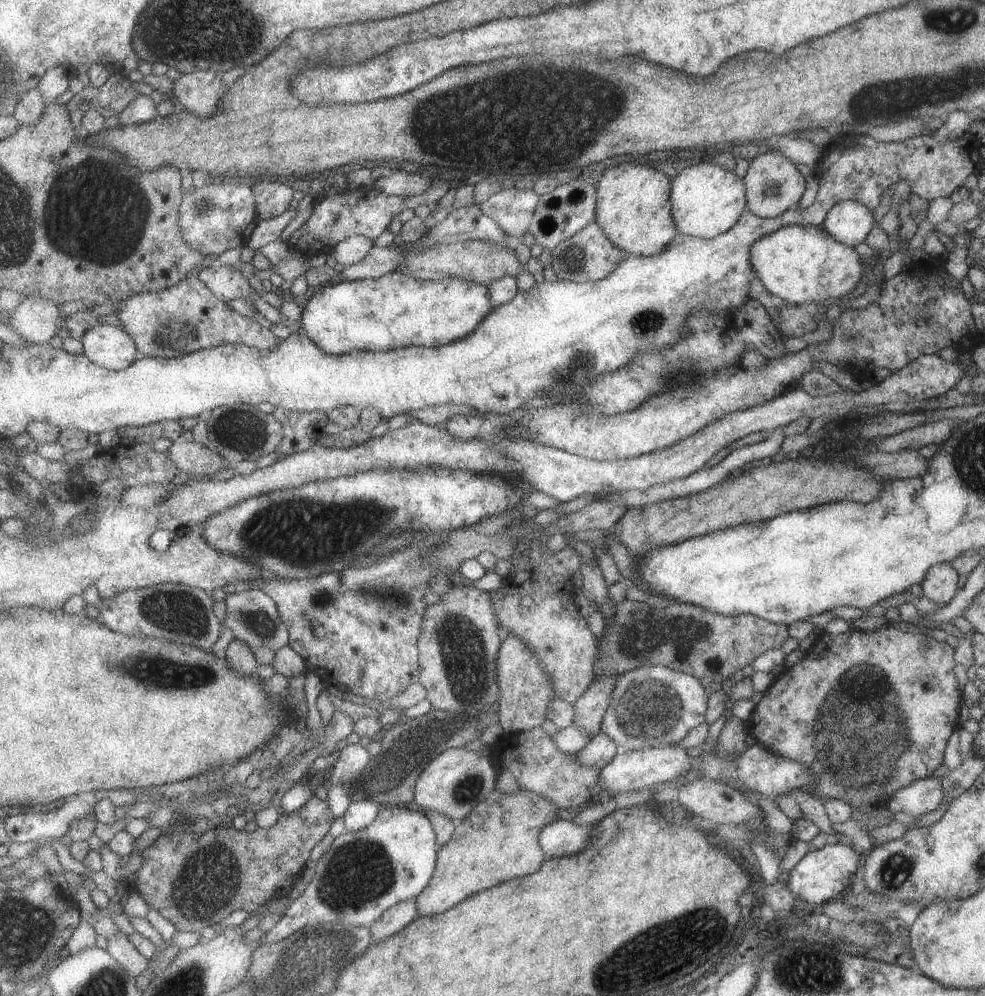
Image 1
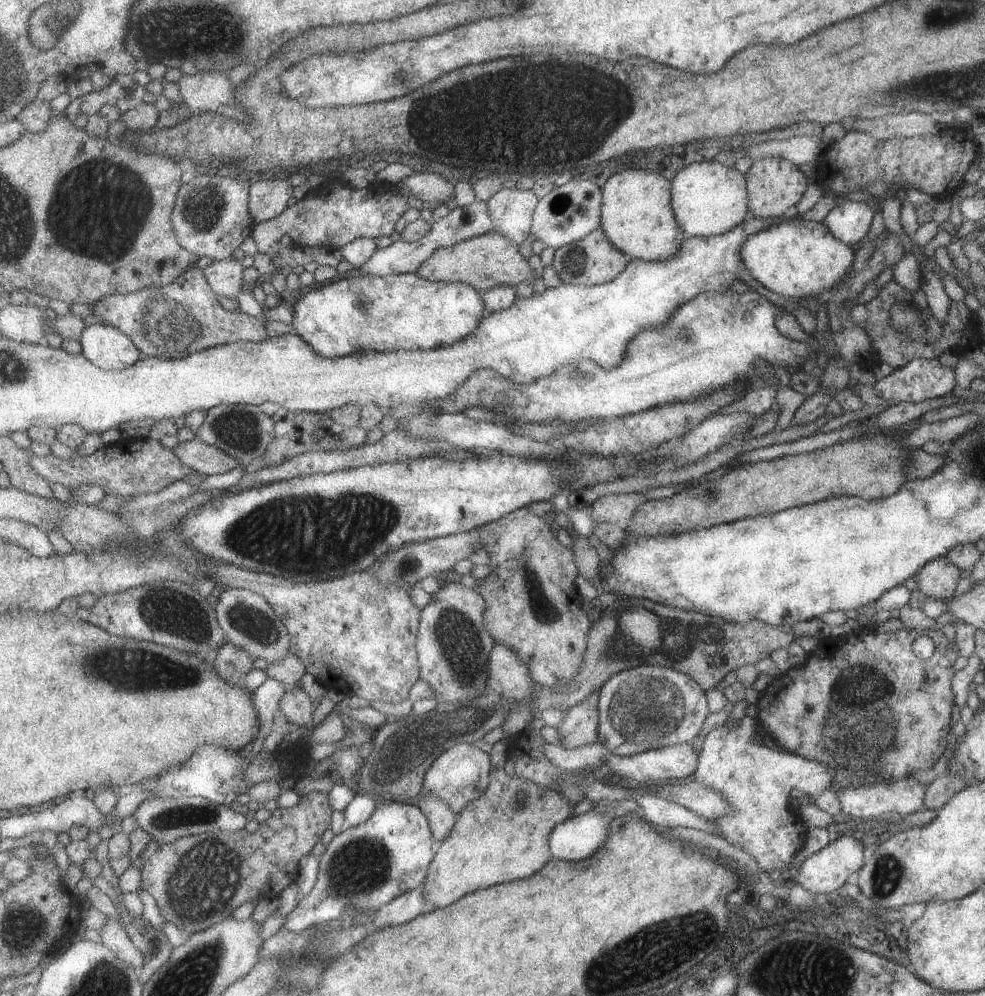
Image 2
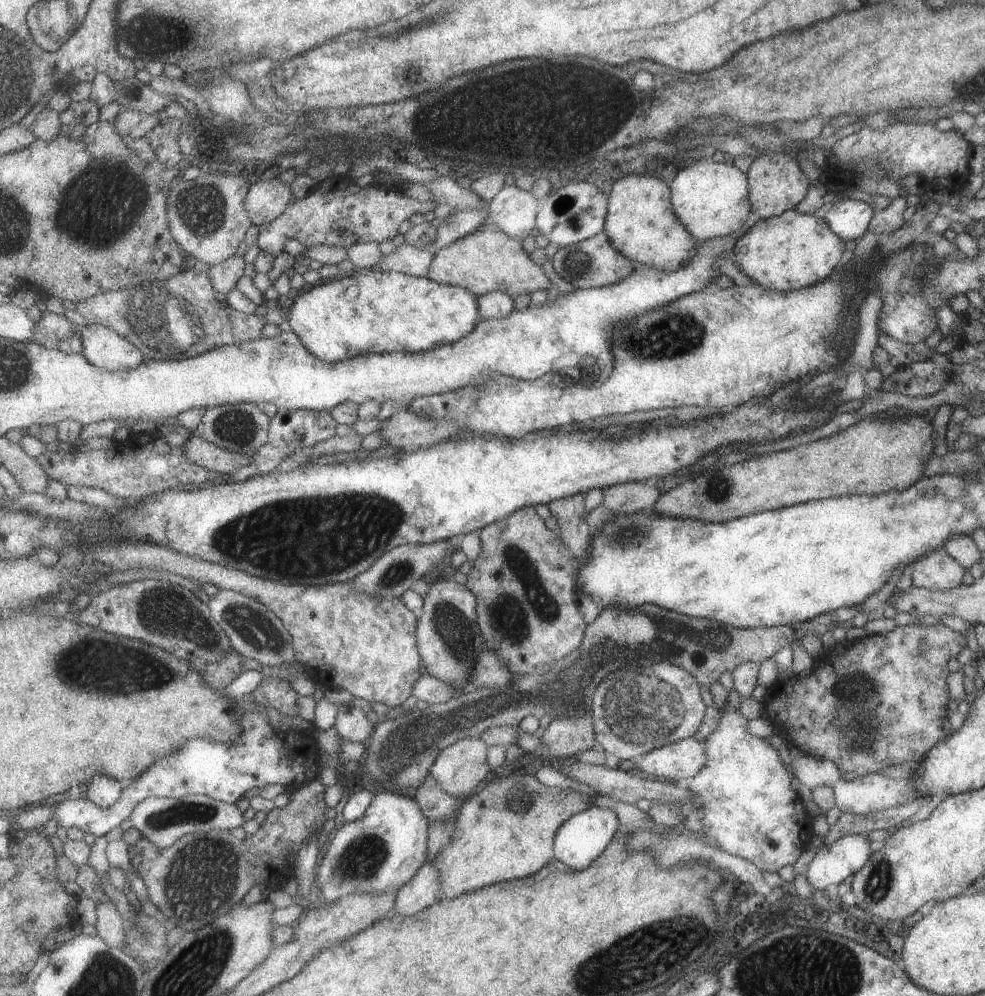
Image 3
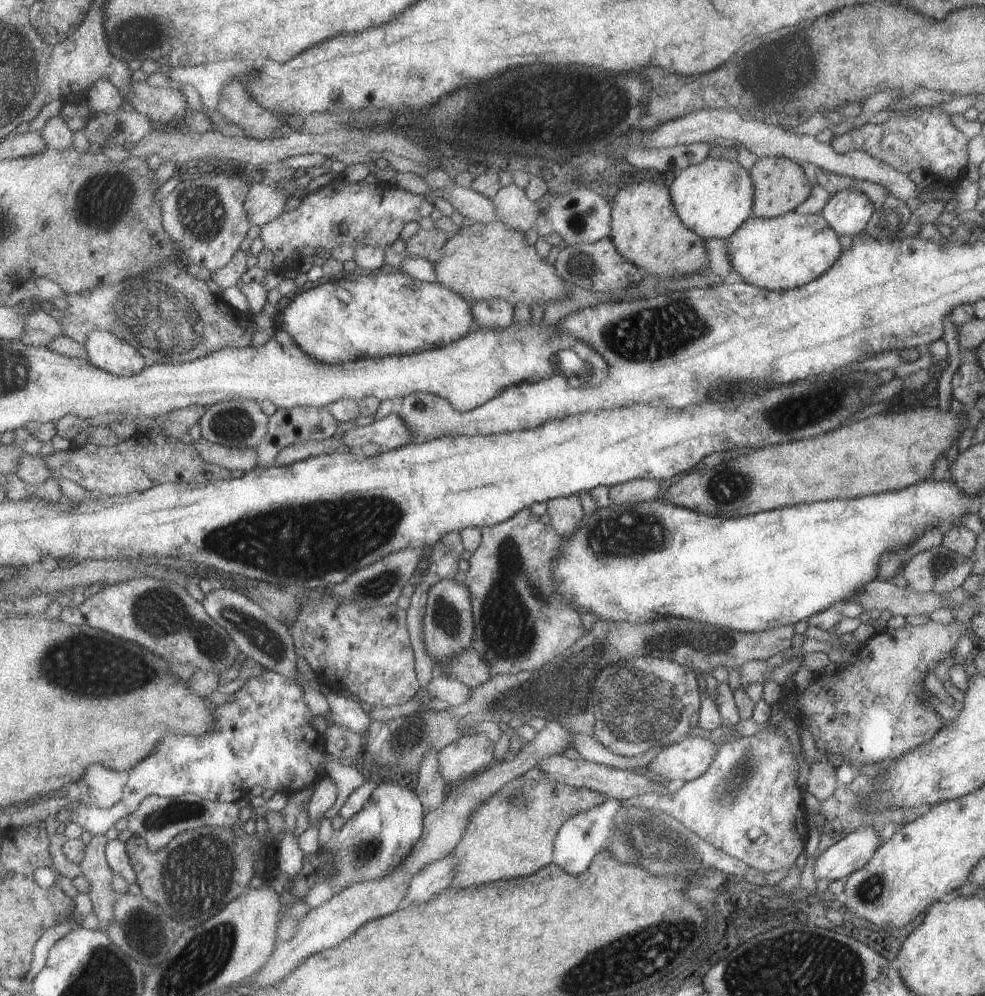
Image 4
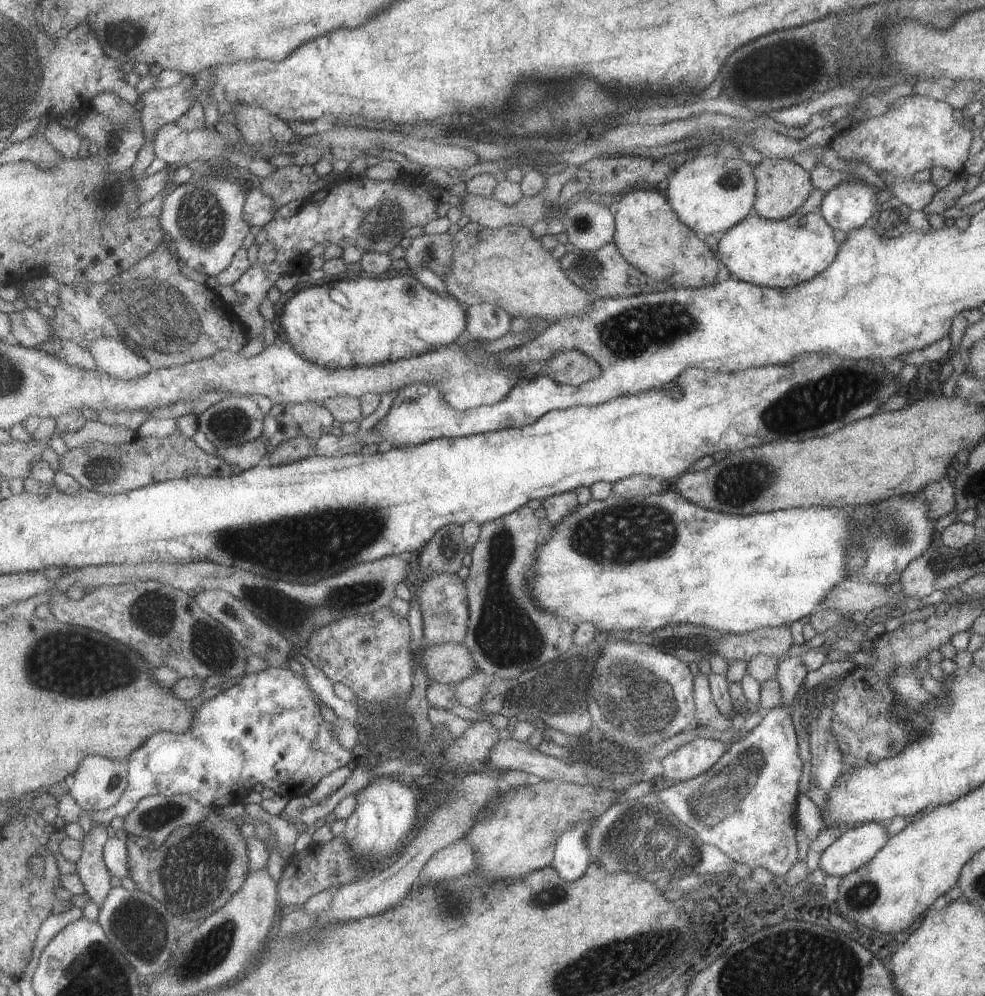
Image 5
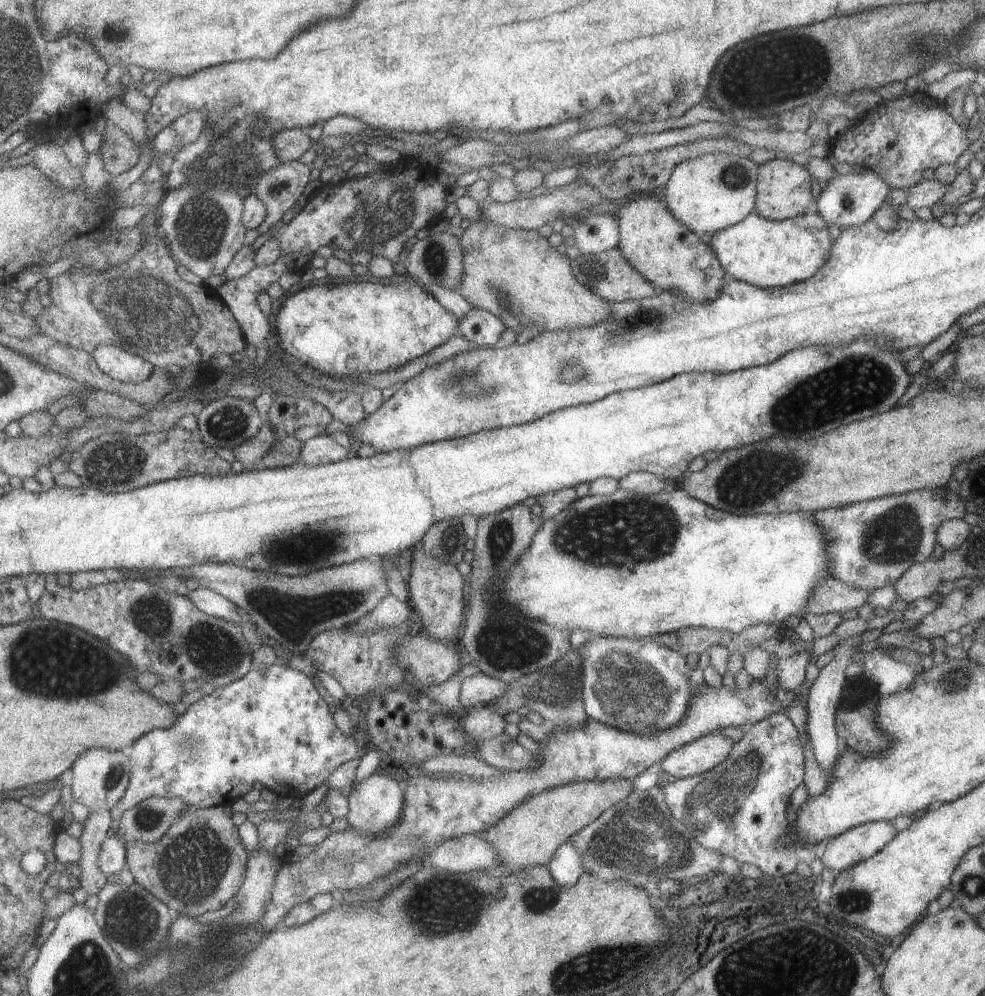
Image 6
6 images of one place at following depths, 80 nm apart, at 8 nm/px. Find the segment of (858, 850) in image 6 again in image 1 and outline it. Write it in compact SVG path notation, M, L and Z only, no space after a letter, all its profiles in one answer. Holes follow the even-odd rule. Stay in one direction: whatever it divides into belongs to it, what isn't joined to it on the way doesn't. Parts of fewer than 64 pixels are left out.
M832 840L831 844L825 845L821 850L808 851L788 872L786 885L793 898L800 896L814 906L823 905L849 886L862 857L850 844L845 846Z

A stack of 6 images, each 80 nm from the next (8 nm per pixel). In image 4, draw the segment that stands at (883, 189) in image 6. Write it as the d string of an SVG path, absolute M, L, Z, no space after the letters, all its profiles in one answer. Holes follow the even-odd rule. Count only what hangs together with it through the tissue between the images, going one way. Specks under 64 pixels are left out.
M845 189L835 191L819 213L837 236L853 236L863 233L873 211L864 193Z

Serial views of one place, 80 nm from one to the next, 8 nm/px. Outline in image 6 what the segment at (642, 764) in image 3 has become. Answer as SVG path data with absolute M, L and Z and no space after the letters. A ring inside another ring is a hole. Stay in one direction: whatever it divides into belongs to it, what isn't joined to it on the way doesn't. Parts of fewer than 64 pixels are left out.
M718 732L700 736L673 749L660 760L664 778L682 779L711 770L727 758L734 743Z

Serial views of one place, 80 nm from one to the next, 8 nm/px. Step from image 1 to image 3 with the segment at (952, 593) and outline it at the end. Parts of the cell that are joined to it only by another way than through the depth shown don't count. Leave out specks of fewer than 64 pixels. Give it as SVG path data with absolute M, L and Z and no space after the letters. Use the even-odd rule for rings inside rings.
M941 547L934 548L911 564L911 582L914 587L934 591L957 588L962 583L964 566Z

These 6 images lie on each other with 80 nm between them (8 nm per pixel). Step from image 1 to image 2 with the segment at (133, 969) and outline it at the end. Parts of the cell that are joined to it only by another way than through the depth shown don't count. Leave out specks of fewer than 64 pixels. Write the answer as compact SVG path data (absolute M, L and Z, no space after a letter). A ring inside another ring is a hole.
M107 917L105 926L99 932L101 940L111 947L123 960L140 970L148 960L139 948L135 947L124 924L116 918Z

